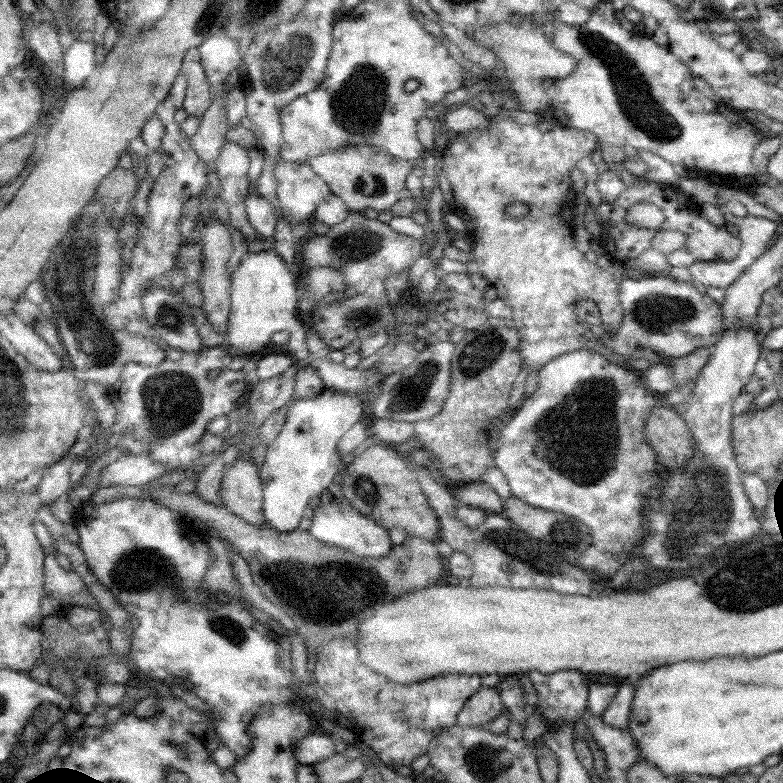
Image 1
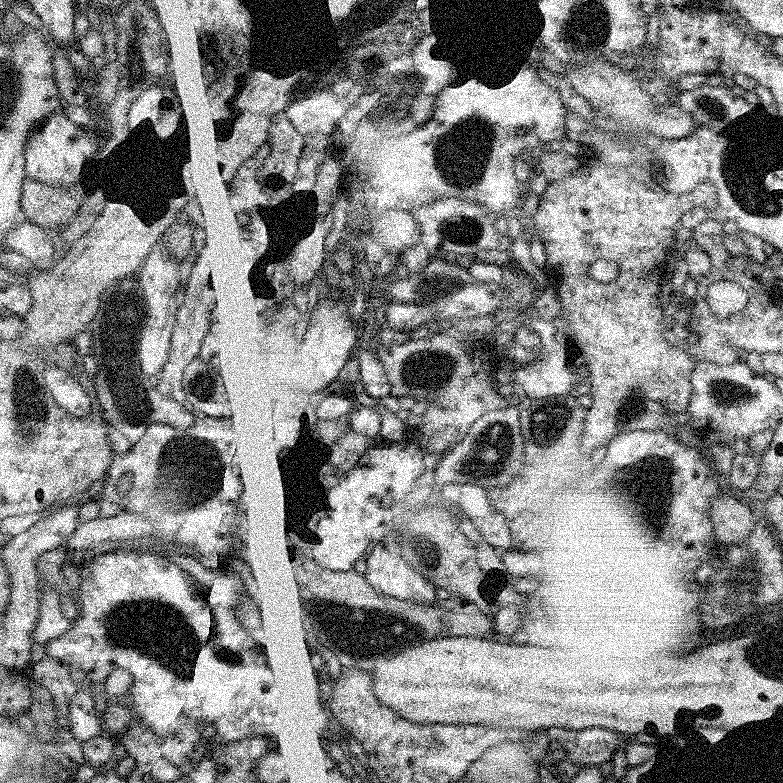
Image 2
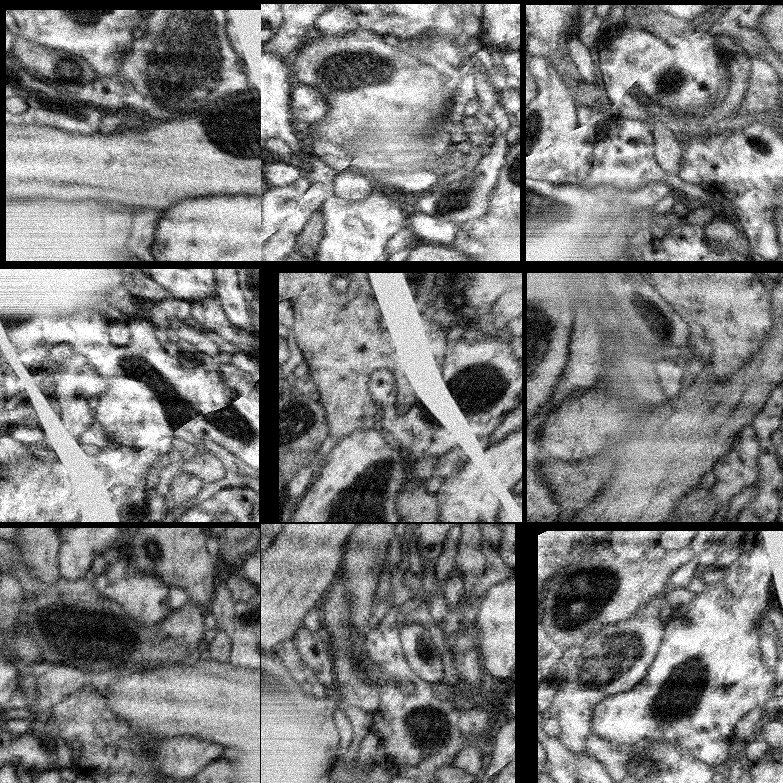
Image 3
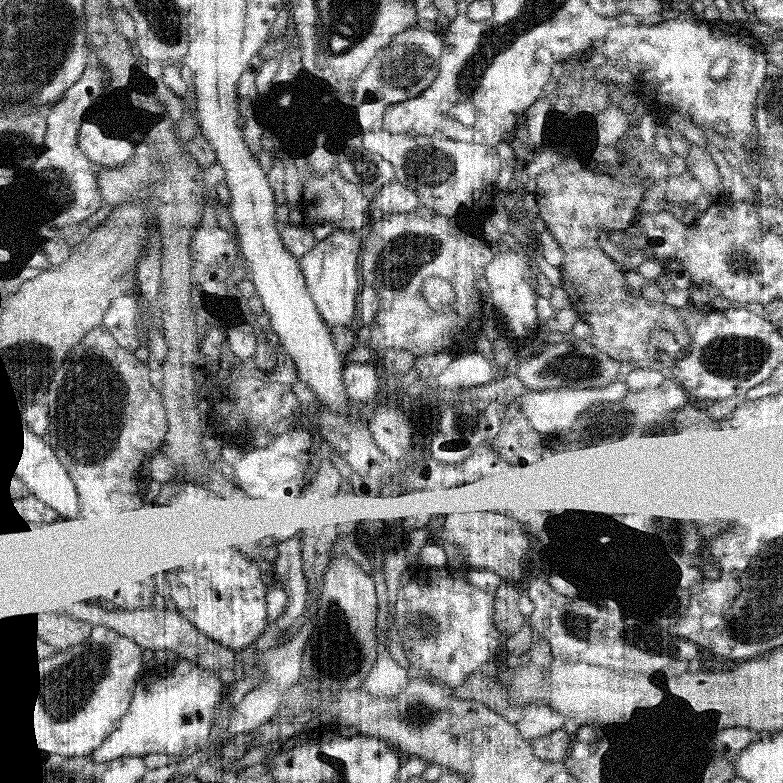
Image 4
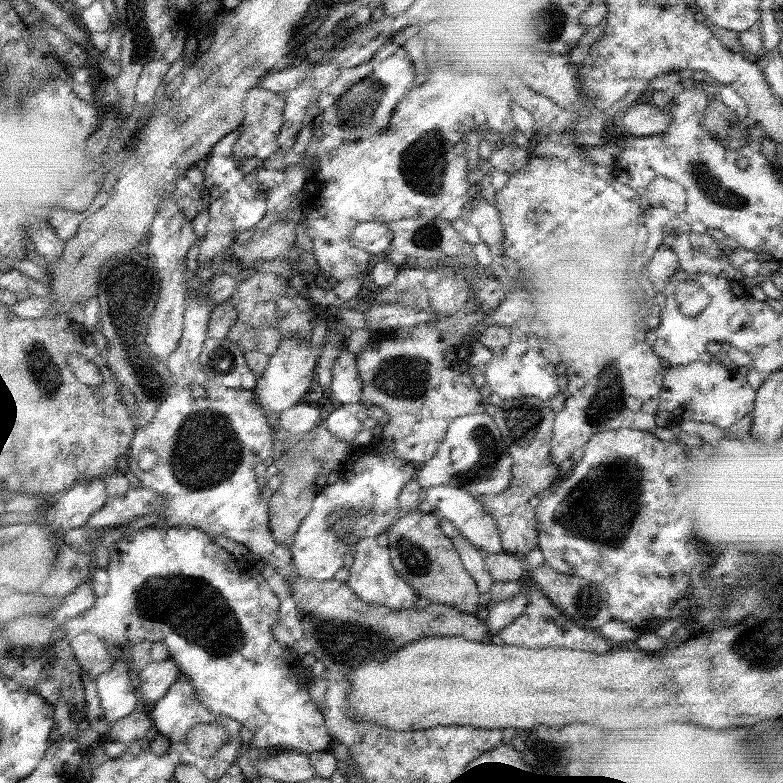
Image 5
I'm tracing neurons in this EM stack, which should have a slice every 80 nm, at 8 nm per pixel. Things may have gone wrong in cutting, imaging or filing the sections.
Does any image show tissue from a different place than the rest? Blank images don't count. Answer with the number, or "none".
none

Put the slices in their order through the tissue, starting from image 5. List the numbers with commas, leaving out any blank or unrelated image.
5, 2, 1, 3, 4

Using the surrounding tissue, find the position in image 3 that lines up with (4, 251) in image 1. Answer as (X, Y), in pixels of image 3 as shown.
(284, 569)

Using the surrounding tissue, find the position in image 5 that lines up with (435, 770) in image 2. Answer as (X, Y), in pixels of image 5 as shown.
(430, 774)

